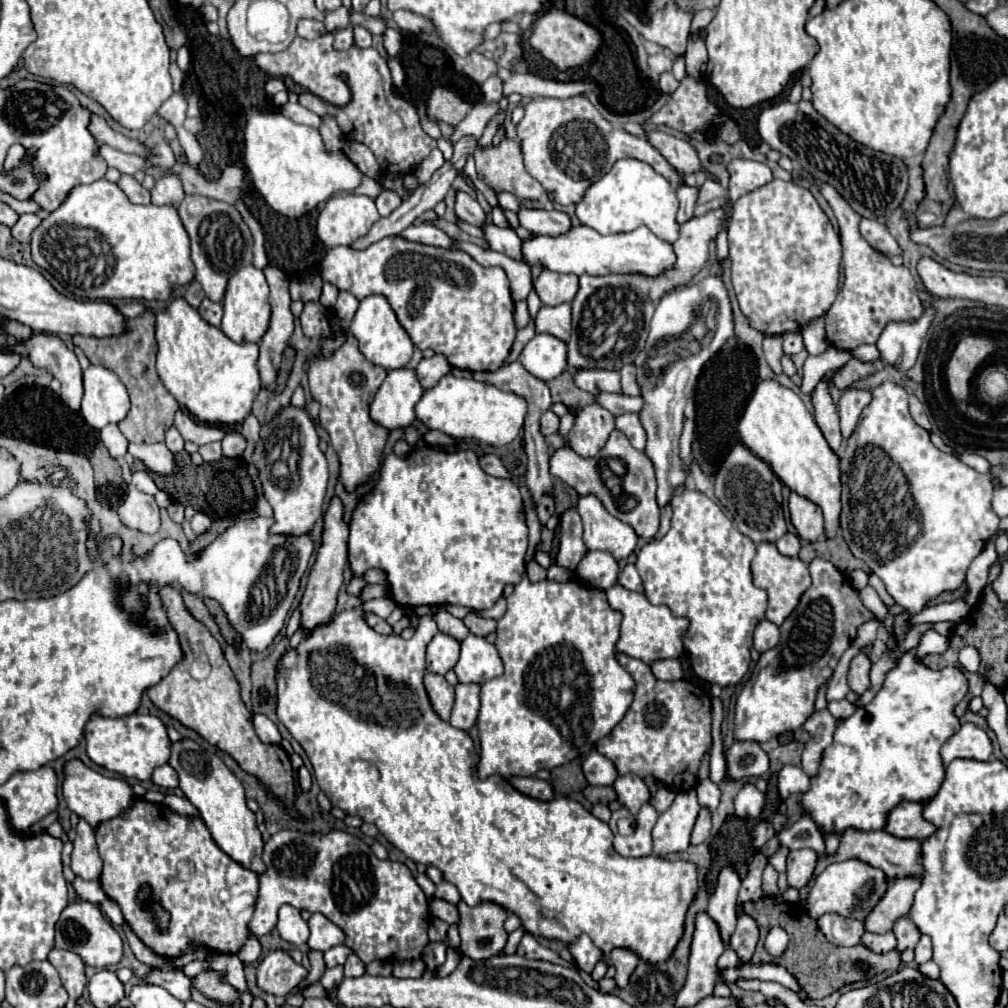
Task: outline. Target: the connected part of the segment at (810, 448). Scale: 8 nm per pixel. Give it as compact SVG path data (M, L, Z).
M760 379L738 423L738 437L756 457L774 469L784 485L820 505L824 511L826 533L832 529L834 537L840 531L840 459L792 389L780 385L776 379Z

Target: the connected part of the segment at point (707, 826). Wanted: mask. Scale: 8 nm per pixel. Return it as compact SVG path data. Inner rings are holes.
M702 809L698 819L696 819L696 825L694 825L694 831L692 831L692 845L700 845L708 839L710 835L710 829L712 829L712 821L710 821L710 813L708 809Z

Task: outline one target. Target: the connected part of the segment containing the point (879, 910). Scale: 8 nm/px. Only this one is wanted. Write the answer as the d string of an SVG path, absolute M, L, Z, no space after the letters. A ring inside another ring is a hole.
M906 877L904 881L894 879L892 883L888 883L884 897L864 919L866 931L888 933L892 929L892 921L896 917L906 915L908 909L912 907L914 893L918 891L918 887L920 887L920 881L916 881L916 877Z

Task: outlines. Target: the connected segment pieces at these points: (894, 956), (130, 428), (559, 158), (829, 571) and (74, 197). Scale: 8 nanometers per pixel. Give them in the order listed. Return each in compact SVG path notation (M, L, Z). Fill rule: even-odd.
M764 897L760 901L748 901L744 903L744 911L758 923L760 929L760 941L756 945L756 953L752 957L752 961L756 963L776 963L788 969L788 973L798 981L800 989L808 995L808 999L822 999L834 991L838 991L840 987L854 983L854 981L868 981L874 975L880 975L884 971L896 971L900 967L900 953L888 951L882 955L872 953L870 949L866 949L864 945L854 945L854 947L836 947L832 945L824 933L818 929L816 919L812 919L808 915L808 911L800 905L792 907L788 903L776 905L772 899ZM780 925L788 935L790 935L790 945L784 951L782 957L772 957L766 949L764 949L764 937L768 935L768 931Z
M146 311L136 319L126 319L126 329L122 335L112 337L84 337L74 335L74 345L84 351L92 365L102 365L112 369L120 381L128 387L132 409L124 421L118 423L120 431L130 443L154 443L164 441L166 431L174 425L174 413L178 411L178 401L164 389L156 373L156 337L154 337L154 311Z
M574 95L566 99L534 97L524 107L524 111L526 113L522 121L516 125L516 131L518 131L526 171L560 205L578 203L584 197L586 189L592 183L596 183L600 177L604 177L612 169L612 165L624 157L646 161L670 183L684 185L680 173L668 161L664 161L660 151L652 147L648 139L640 139L622 129L616 129L614 125L604 121L604 117L596 113L594 105L582 95Z
M814 559L808 567L810 567L810 577L812 577L810 589L802 595L794 613L780 625L780 633L782 633L780 643L774 649L762 653L762 657L756 663L756 669L752 671L750 679L744 683L744 687L736 699L736 705L734 705L734 739L736 741L764 743L770 737L776 737L784 731L800 729L802 723L814 711L818 687L832 677L832 671L834 671L838 659L854 641L856 629L862 623L866 623L868 619L874 619L874 615L862 605L858 591L830 561Z
M100 179L90 185L74 187L62 205L52 211L32 233L32 259L46 269L66 289L80 289L84 299L146 299L164 301L172 285L184 285L194 279L190 259L190 239L174 207L134 205L118 185Z

